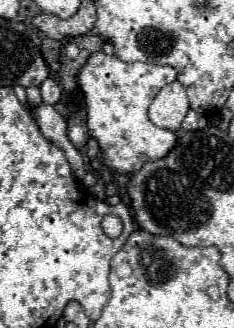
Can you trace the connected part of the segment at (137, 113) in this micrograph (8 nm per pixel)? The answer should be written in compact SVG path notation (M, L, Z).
M103 51L91 53L77 75L77 83L85 95L89 135L97 139L107 167L119 173L135 173L149 159L161 159L173 149L177 135L153 125L147 117L147 109L159 89L176 79L177 71L167 65L125 63L115 55L105 55Z

